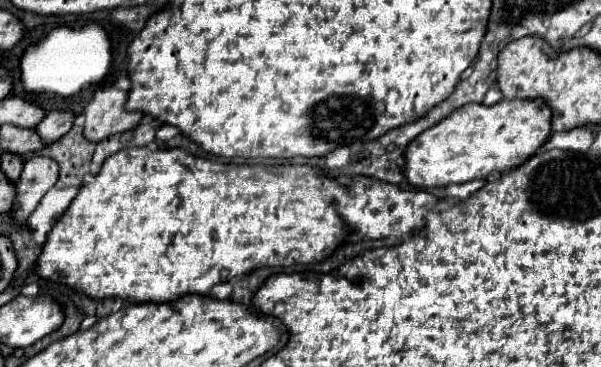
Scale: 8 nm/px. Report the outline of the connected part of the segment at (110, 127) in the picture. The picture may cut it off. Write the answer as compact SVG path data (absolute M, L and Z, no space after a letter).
M115 87L95 91L93 99L83 109L83 137L91 143L99 143L109 135L117 135L135 127L143 113L125 111L125 101L127 91L119 91Z

